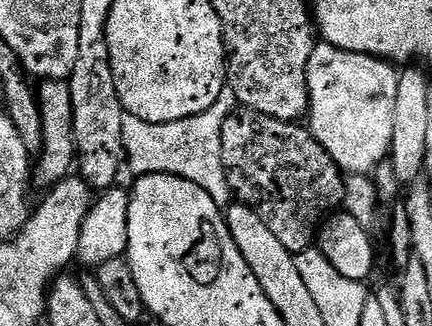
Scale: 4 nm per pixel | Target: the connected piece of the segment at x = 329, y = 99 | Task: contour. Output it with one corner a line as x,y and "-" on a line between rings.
324,43
314,44
311,59
307,63
309,87
307,128
313,134
313,138
325,148
327,155
331,155
334,163
341,168
342,174
372,174
390,156
396,89
400,81
398,74
398,70
390,62
382,61
380,57
343,51
339,47

